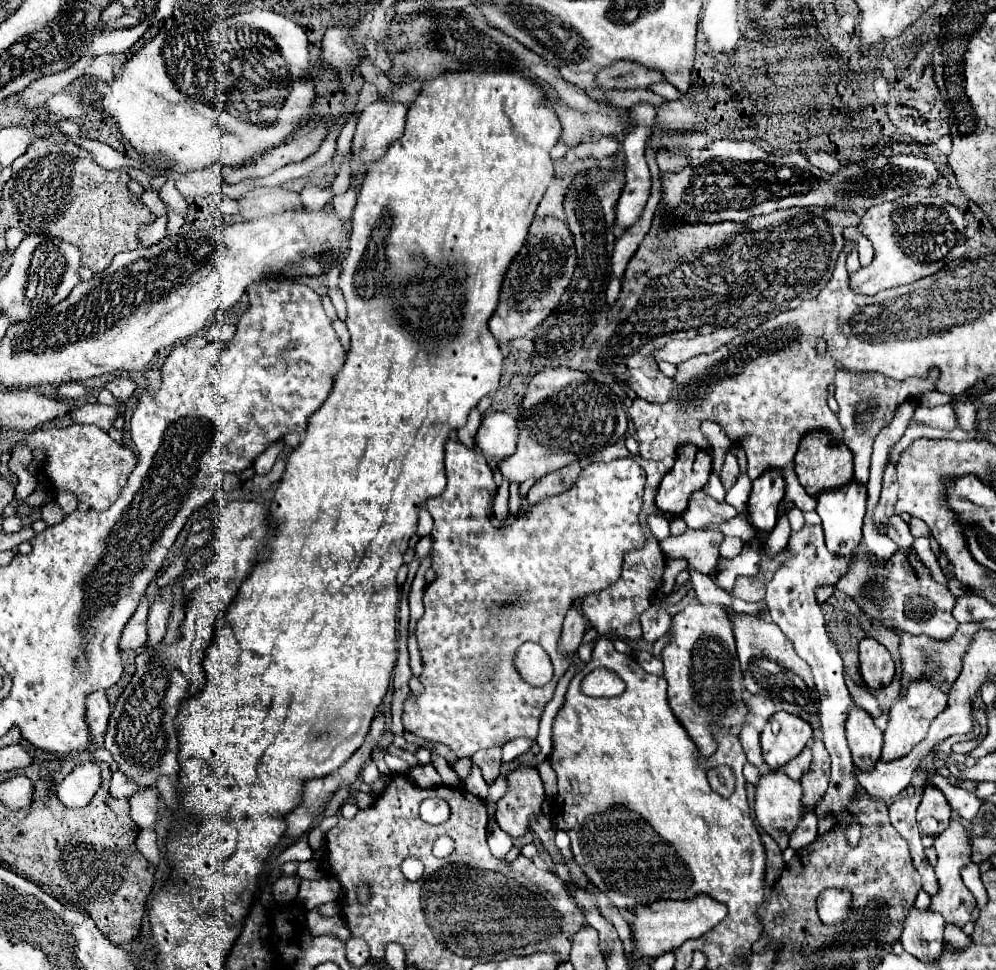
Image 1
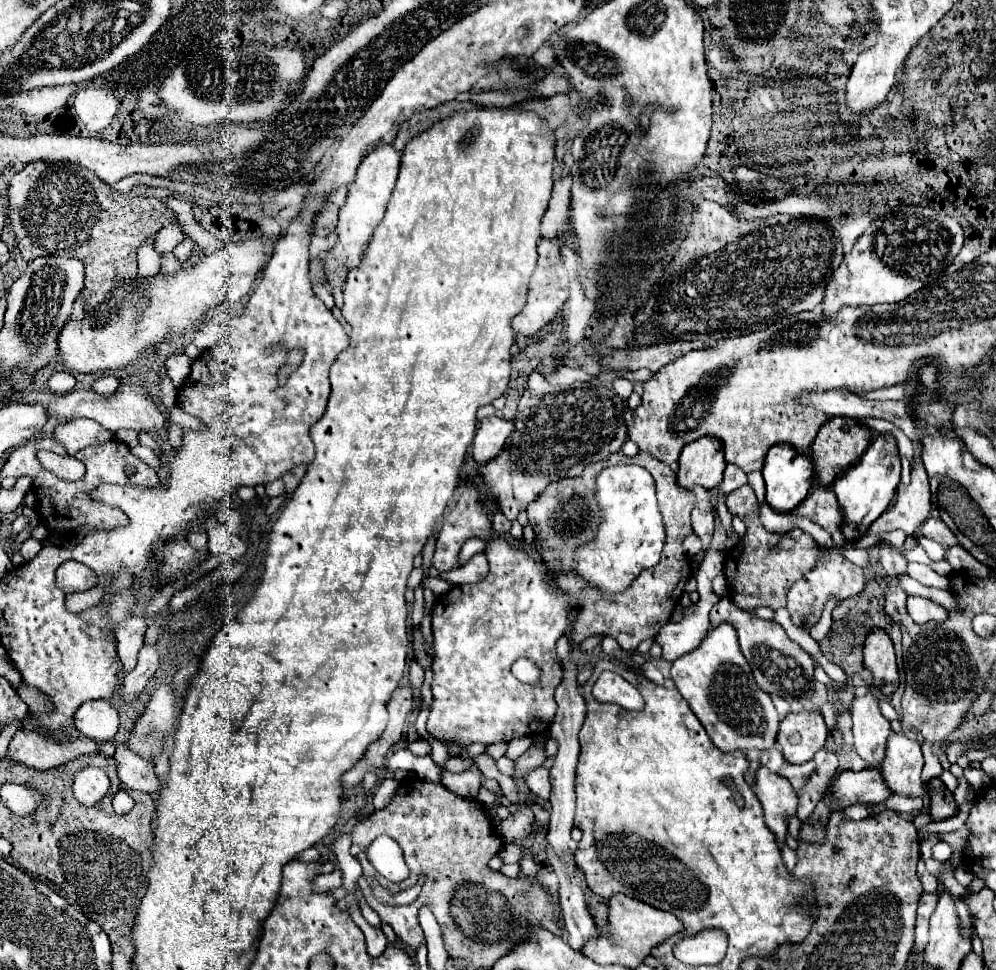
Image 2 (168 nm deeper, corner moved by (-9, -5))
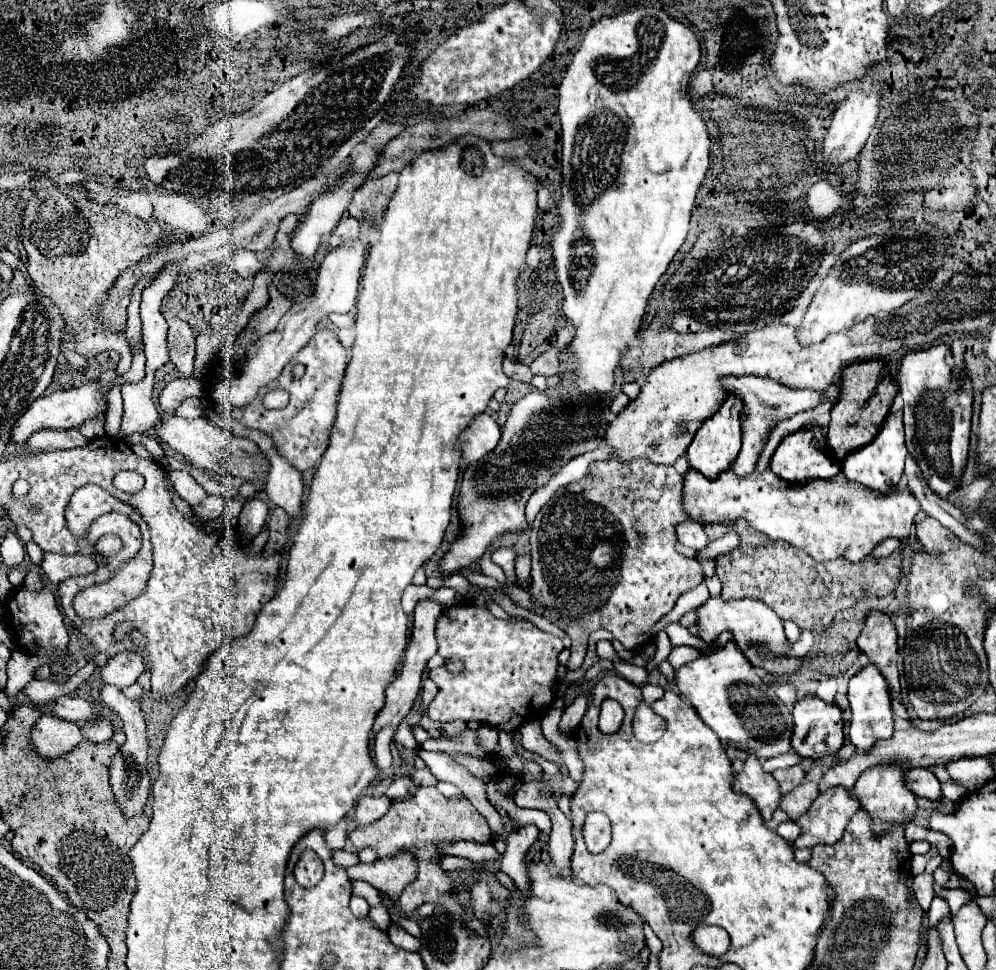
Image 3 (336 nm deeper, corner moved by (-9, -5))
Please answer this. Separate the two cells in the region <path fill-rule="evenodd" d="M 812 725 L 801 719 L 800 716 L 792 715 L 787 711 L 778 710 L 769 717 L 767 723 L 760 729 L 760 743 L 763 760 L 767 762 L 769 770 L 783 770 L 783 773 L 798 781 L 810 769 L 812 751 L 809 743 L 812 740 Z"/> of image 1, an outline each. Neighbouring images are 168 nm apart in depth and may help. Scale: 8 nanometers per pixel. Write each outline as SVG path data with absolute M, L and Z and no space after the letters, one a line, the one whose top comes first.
M778 710L760 729L763 760L775 771L794 759L812 740L812 725L787 711Z
M808 745L803 748L803 751L801 751L797 757L791 759L791 761L788 761L788 763L785 763L785 765L780 766L780 769L783 770L783 773L785 773L787 777L790 777L790 779L798 781L798 779L801 779L804 773L809 771L811 761L812 751Z

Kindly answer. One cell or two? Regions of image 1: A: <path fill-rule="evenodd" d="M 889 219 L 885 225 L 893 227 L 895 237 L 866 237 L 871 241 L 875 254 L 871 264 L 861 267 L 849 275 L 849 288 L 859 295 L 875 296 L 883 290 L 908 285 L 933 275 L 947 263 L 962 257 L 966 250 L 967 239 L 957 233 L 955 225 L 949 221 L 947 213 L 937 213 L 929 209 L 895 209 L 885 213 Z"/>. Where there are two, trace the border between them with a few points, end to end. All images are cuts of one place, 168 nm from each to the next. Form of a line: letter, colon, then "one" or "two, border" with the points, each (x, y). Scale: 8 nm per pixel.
A: one

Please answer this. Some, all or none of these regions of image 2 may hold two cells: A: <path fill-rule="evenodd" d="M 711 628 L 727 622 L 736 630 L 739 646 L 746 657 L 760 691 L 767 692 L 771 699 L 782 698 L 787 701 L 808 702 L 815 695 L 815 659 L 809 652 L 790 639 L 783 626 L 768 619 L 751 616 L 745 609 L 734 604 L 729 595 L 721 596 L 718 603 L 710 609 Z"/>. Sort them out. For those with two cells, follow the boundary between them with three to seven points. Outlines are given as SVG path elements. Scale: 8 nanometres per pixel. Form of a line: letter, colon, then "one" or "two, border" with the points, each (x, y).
A: one

